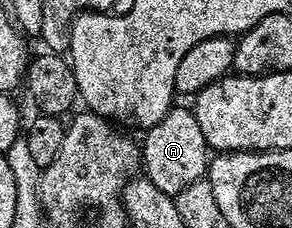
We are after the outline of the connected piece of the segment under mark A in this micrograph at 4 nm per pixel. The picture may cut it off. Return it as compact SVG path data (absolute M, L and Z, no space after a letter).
M180 104L173 105L166 116L158 120L158 124L147 127L145 134L148 135L142 141L142 170L154 188L174 196L205 177L210 161L210 147L191 109L183 110Z

